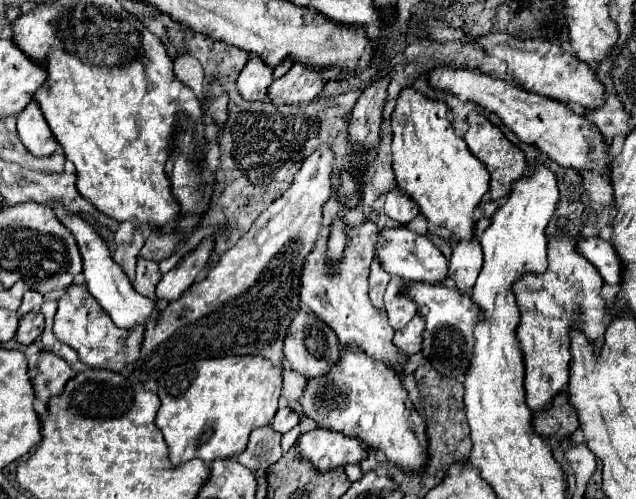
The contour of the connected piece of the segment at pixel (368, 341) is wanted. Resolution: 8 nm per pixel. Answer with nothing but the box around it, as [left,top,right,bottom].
[300,220,406,366]

